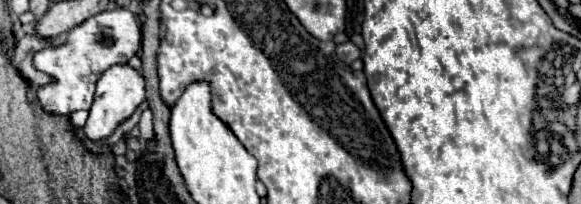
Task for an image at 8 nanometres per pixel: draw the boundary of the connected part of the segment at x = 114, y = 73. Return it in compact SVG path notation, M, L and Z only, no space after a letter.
M115 64L109 70L101 74L97 80L97 92L95 92L95 102L89 110L89 120L85 124L85 136L91 140L101 140L107 138L123 120L127 120L137 106L145 100L145 78L143 72L129 66L129 64Z

